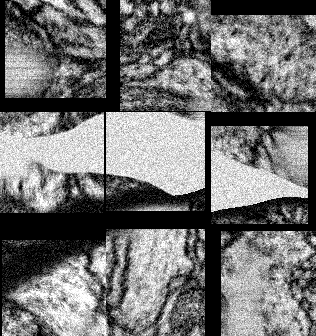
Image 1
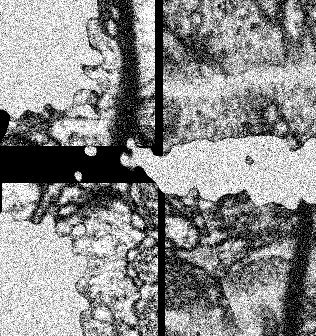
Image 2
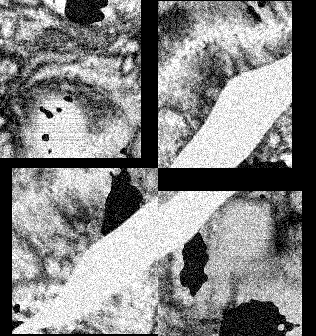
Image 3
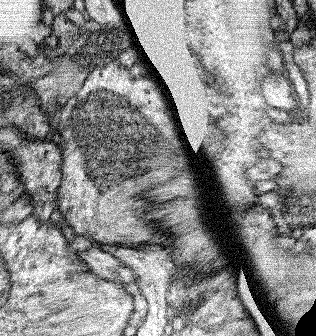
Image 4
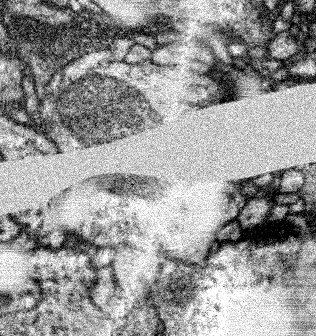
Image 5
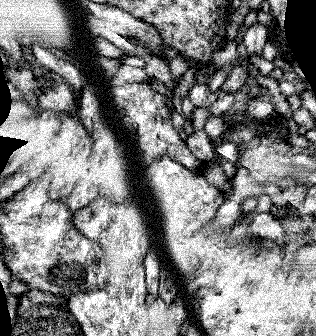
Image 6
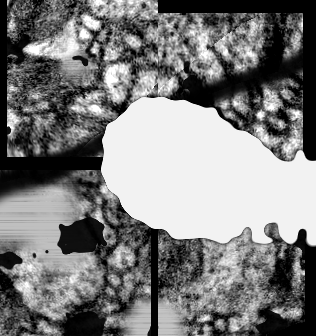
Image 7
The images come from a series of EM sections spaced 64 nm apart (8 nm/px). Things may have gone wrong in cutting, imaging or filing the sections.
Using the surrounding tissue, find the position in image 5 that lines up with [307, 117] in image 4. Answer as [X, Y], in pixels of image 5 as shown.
[311, 68]

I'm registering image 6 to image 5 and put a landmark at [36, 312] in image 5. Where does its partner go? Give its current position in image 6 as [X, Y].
[107, 299]

